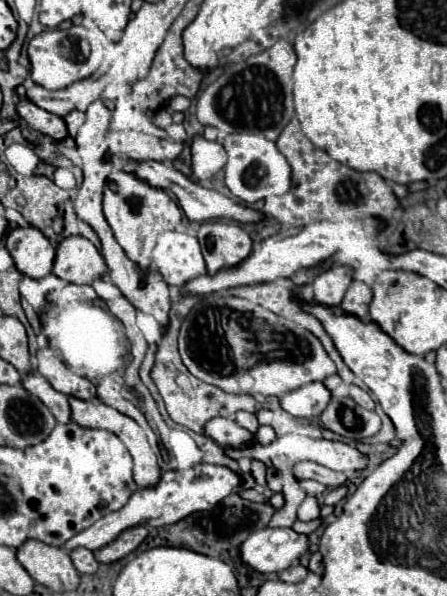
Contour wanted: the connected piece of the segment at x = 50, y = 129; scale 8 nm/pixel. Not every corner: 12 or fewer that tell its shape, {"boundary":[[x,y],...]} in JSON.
{"boundary":[[17,88],[19,116],[37,132],[61,142],[69,136],[61,116],[31,104]]}

